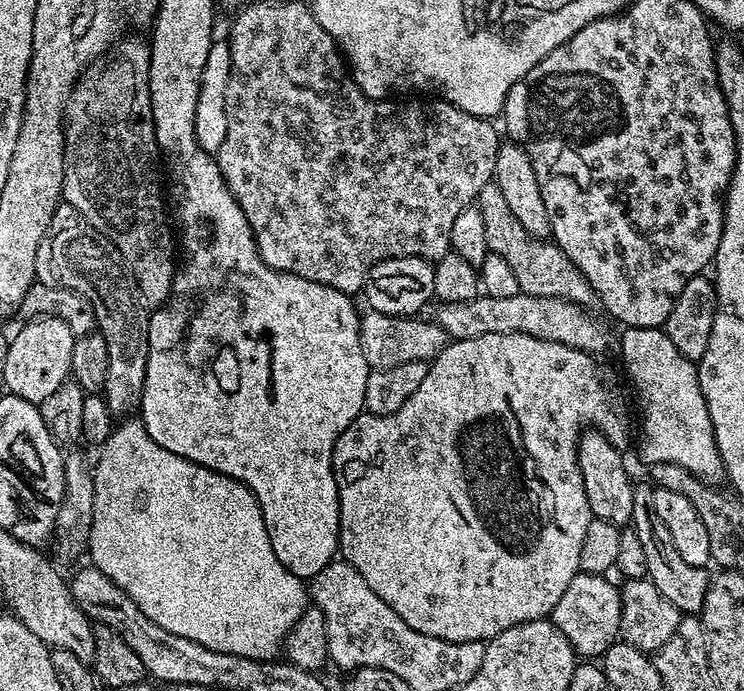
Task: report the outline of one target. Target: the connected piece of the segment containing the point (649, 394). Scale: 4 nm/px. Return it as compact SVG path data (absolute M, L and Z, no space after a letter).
M663 327L623 329L620 336L620 352L624 355L624 368L640 395L640 412L644 415L644 429L639 429L640 448L644 451L645 465L651 466L658 462L674 462L699 480L708 484L719 485L725 479L724 463L714 438L714 426L710 422L710 410L706 398L702 394L700 374L697 365L679 352L678 346L670 342Z

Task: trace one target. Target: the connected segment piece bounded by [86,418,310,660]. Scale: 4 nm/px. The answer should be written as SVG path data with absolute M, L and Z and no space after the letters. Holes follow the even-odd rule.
M128 418L123 421L124 429L120 426L113 427L108 440L99 449L100 457L94 460L94 514L88 535L86 552L92 555L91 563L106 578L113 580L116 585L162 630L170 630L170 634L182 634L182 638L190 638L190 642L198 642L210 650L218 650L235 656L245 656L251 660L270 660L281 651L284 638L288 631L296 625L298 618L304 615L305 608L310 604L310 592L305 581L295 576L274 554L274 546L270 546L270 538L266 534L266 522L262 518L262 510L254 498L252 491L242 482L230 478L221 472L210 470L198 462L190 462L178 454L170 454L170 450L162 450L150 434L146 434L144 421L139 418ZM124 448L136 460L124 460Z

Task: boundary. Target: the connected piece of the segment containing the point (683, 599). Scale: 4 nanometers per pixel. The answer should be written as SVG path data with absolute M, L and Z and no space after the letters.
M637 483L633 487L634 510L630 524L639 532L642 546L646 550L647 579L661 592L663 598L673 603L681 614L698 614L706 602L706 590L710 579L709 569L689 566L682 559L682 554L678 554L678 546L674 546L670 538L670 530L666 530L666 526L662 526L662 518L658 518L658 514L650 510L650 488L647 483L645 484Z

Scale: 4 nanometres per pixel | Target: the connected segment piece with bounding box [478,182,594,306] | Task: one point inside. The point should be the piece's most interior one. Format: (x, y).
(542, 269)

